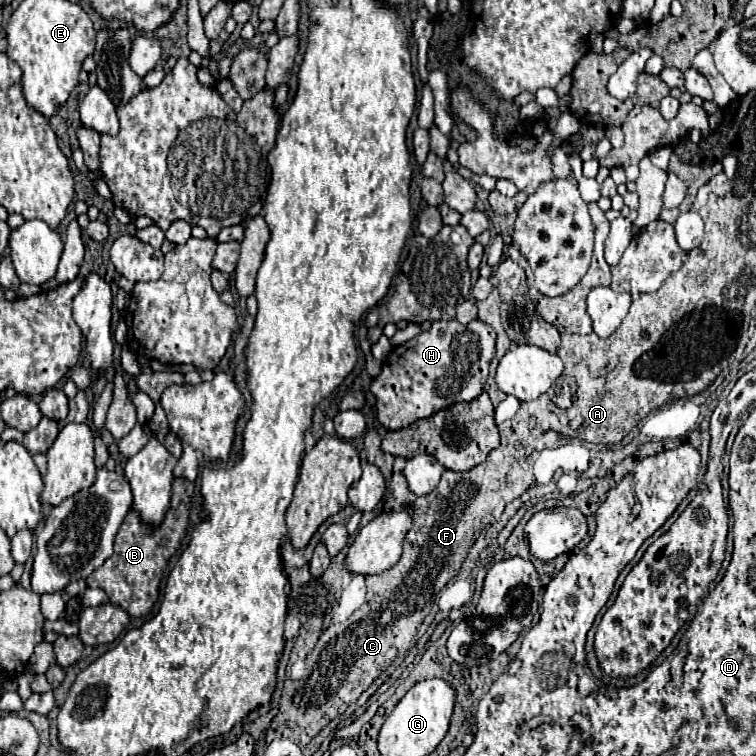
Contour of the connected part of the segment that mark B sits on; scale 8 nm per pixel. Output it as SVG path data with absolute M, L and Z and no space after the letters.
M174 479L172 487L172 499L170 499L170 509L160 525L150 525L144 523L138 515L136 509L130 509L126 515L114 543L114 555L106 559L106 563L94 571L86 583L88 587L100 587L108 593L110 603L124 609L132 617L142 617L146 615L152 605L158 599L158 587L160 579L164 575L164 567L168 559L176 553L180 539L186 531L188 525L188 501L194 493L194 483L188 479Z

